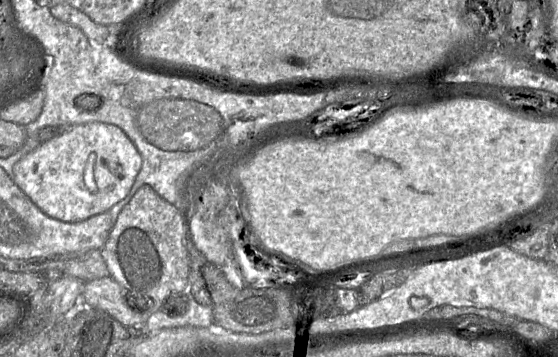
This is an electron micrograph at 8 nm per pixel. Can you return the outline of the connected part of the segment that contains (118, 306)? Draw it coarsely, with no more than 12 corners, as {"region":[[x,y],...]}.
{"region":[[110,276],[87,281],[83,302],[127,327],[143,329],[151,314],[132,309]]}

